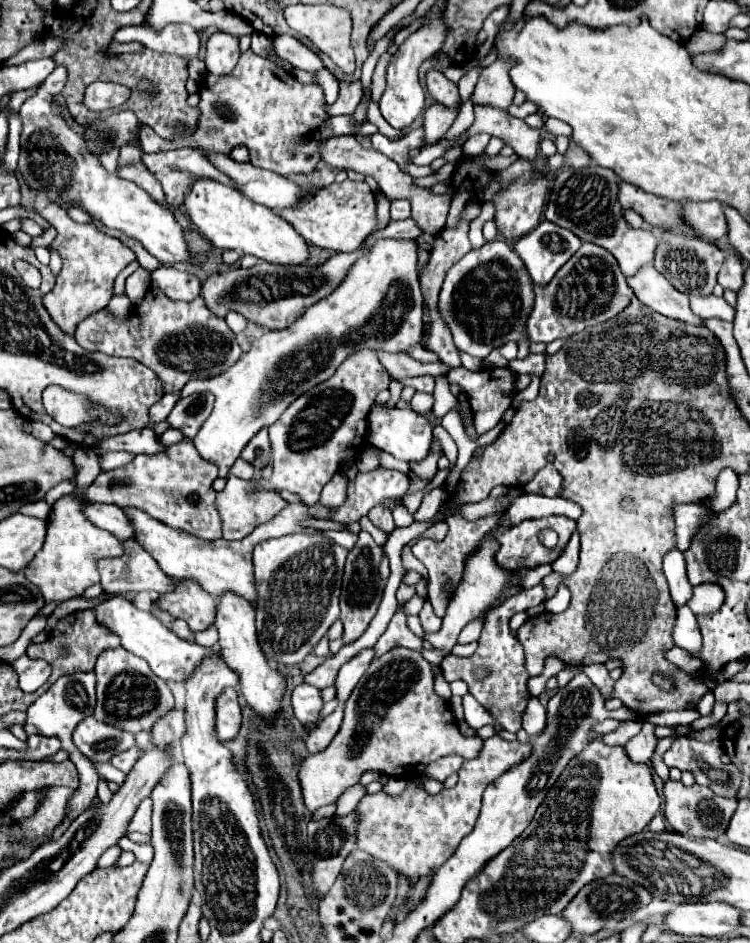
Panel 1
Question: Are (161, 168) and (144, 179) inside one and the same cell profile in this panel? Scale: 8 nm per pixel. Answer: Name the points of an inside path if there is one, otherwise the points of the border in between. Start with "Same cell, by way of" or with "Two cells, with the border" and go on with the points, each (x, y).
Two cells, with the border (142, 162), (145, 164), (145, 167), (147, 167), (147, 169), (161, 182), (164, 191), (164, 200), (168, 204)

